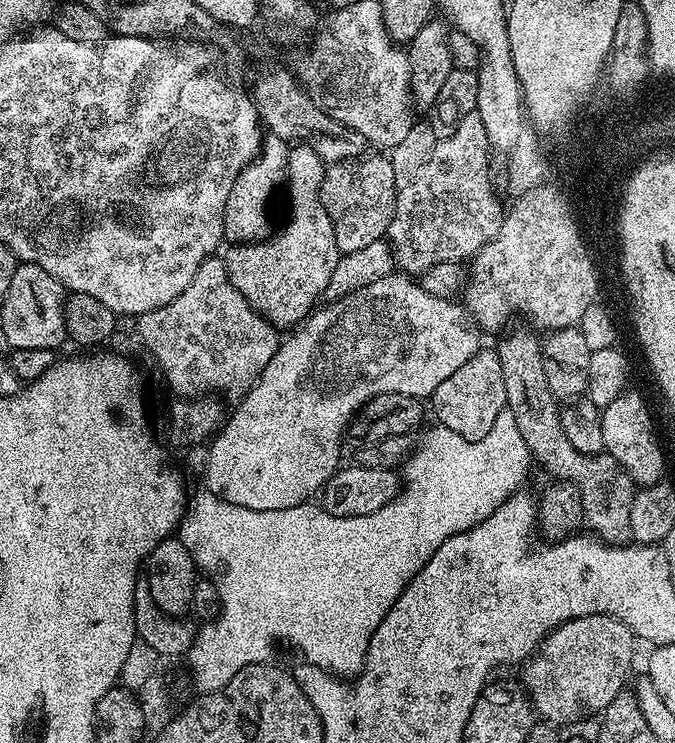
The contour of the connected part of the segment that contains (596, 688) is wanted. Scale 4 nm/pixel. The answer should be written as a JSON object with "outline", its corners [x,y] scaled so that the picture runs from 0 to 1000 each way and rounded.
{"outline":[[[890,826],[886,829],[858,829],[830,840],[810,860],[800,865],[794,879],[782,884],[776,899],[775,930],[788,943],[790,954],[801,970],[816,972],[825,977],[837,977],[846,969],[865,964],[870,958],[893,960],[917,931],[926,930],[924,914],[936,899],[936,865],[939,857],[935,848],[910,829]]]}

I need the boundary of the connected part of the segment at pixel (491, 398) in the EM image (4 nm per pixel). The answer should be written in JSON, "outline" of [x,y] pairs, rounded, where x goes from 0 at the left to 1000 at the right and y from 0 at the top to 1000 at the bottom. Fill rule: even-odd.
{"outline":[[[713,471],[704,474],[692,487],[679,493],[661,514],[655,514],[637,534],[640,549],[653,572],[692,592],[713,592],[726,584],[738,557],[753,546],[750,541],[750,514],[744,509],[744,487],[733,472]]]}

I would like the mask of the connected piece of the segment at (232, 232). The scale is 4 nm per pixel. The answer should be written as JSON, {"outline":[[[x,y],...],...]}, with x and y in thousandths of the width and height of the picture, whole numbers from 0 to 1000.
{"outline":[[[401,180],[390,184],[384,207],[361,225],[359,234],[353,234],[353,240],[341,256],[341,266],[335,266],[335,283],[332,284],[333,324],[350,328],[372,328],[381,323],[393,322],[404,311],[403,291],[397,284],[403,280],[403,268],[413,258],[416,262],[418,254],[427,246],[428,203],[430,194],[418,186]]]}

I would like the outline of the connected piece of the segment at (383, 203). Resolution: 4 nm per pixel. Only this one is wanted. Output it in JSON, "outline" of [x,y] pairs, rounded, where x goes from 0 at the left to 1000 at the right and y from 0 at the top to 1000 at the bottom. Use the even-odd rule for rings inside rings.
{"outline":[[[569,207],[545,209],[484,222],[474,248],[474,271],[483,277],[483,288],[489,288],[505,341],[538,336],[548,326],[569,323],[587,287],[590,241],[579,214]]]}

